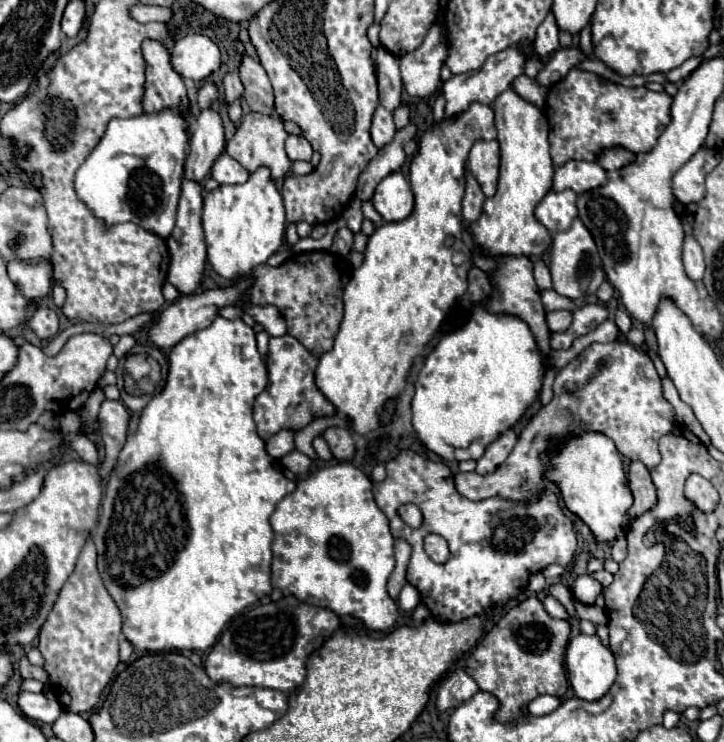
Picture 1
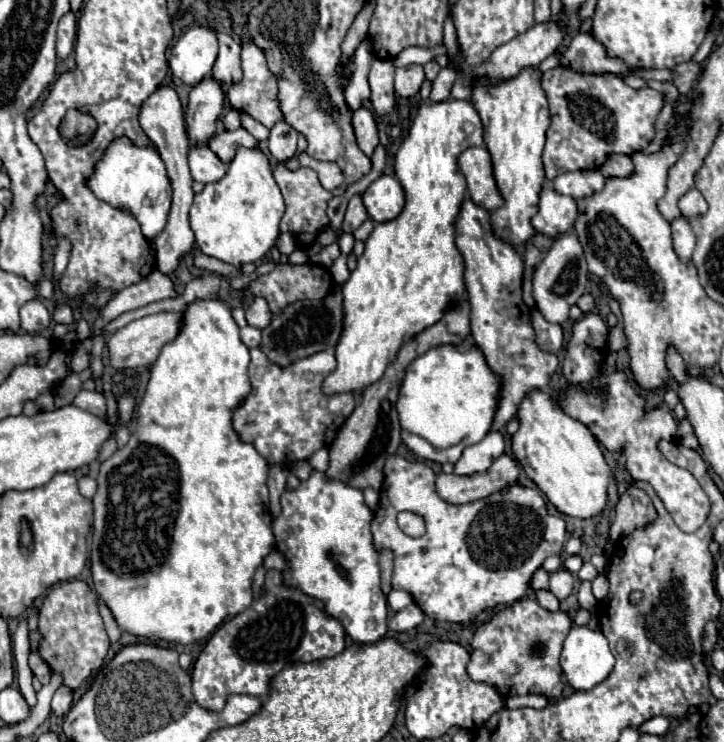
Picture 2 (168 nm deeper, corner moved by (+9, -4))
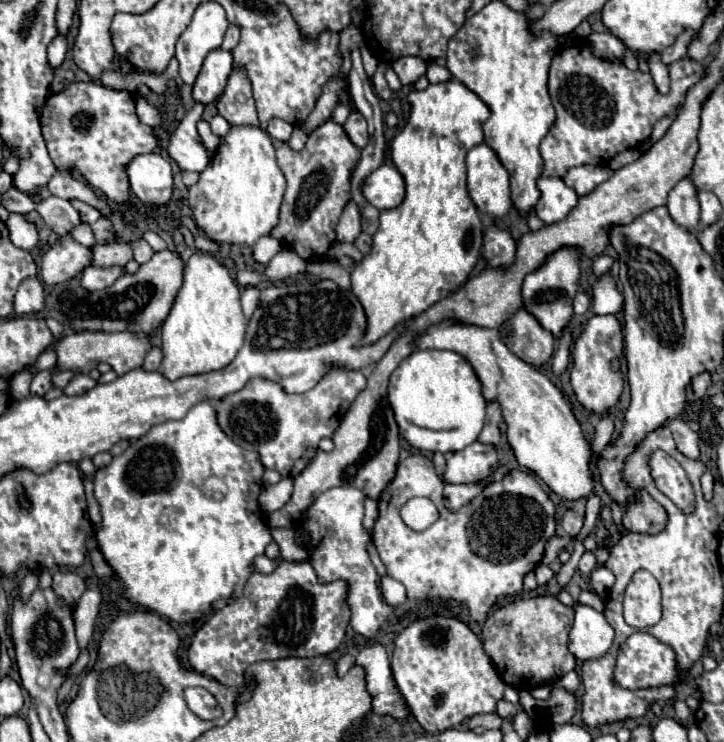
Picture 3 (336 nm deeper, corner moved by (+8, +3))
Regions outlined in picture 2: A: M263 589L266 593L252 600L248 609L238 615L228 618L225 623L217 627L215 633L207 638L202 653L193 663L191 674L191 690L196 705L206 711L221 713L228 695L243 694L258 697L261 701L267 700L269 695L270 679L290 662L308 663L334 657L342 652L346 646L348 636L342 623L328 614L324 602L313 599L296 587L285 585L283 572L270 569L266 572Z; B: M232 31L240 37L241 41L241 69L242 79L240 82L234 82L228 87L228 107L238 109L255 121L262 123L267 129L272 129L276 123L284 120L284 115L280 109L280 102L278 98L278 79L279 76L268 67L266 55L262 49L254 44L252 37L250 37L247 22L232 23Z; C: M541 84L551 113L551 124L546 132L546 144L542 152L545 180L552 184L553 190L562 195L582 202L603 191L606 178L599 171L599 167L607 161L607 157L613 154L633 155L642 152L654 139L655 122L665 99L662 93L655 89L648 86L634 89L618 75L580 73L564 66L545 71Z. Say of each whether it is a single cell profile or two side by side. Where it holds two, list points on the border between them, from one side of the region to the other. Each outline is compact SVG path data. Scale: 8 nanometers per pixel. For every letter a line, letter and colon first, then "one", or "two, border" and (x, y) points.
A: one
B: one
C: two, border (598, 169), (564, 171), (558, 174), (552, 180), (552, 183)

